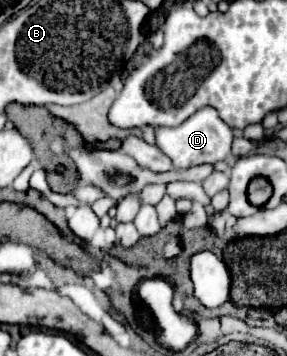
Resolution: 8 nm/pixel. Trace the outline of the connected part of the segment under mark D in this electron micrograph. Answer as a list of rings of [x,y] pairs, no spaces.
[[[214,107],[198,109],[178,127],[156,127],[154,131],[156,131],[156,147],[170,157],[176,169],[188,169],[202,163],[224,161],[230,155],[232,129],[218,117],[218,111],[214,111]]]

